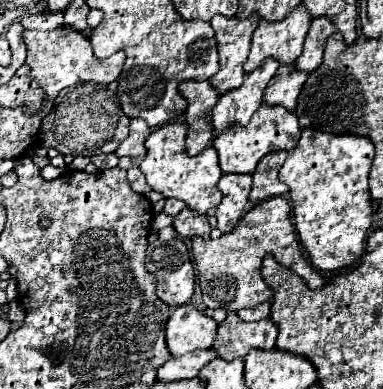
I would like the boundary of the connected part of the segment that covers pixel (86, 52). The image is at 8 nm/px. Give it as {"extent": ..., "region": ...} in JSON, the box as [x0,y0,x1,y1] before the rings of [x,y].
{"extent":[23,26,125,100],"region":[[[59,26],[55,30],[25,30],[23,32],[23,42],[27,46],[27,66],[29,66],[29,76],[33,82],[39,86],[43,100],[55,100],[55,96],[73,84],[83,84],[83,82],[99,82],[99,84],[109,84],[117,80],[121,74],[123,62],[125,62],[125,52],[115,52],[113,56],[105,60],[97,60],[93,56],[89,38],[81,32],[75,32],[67,26]]]}

